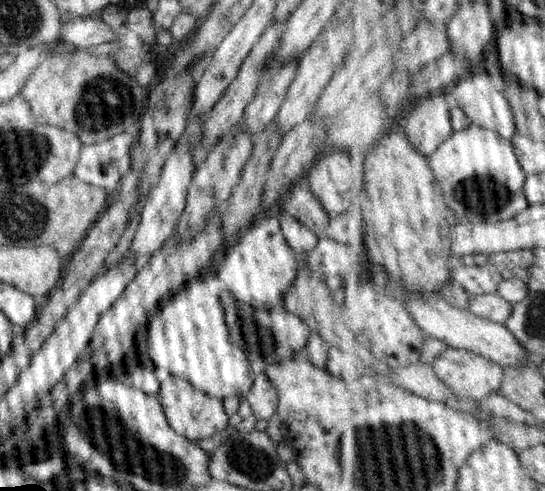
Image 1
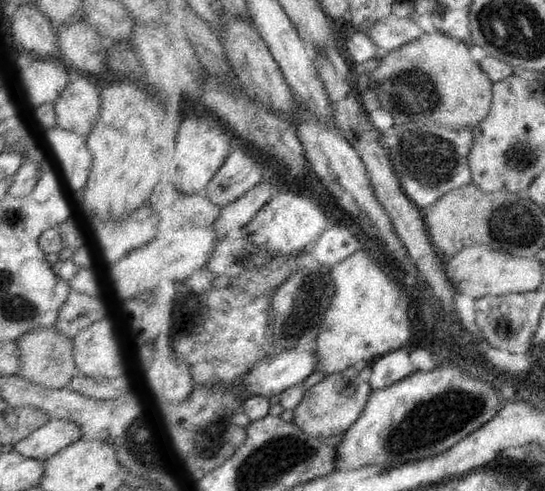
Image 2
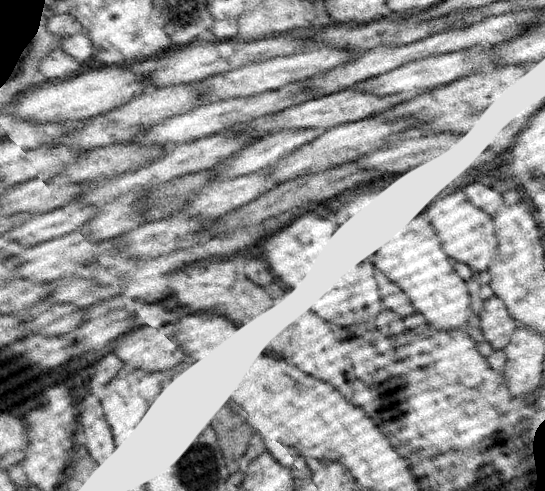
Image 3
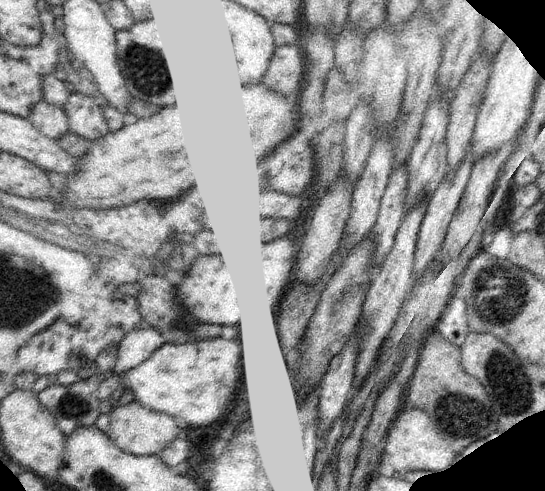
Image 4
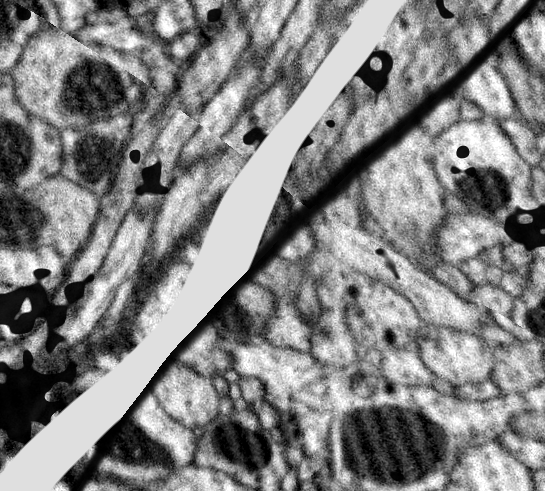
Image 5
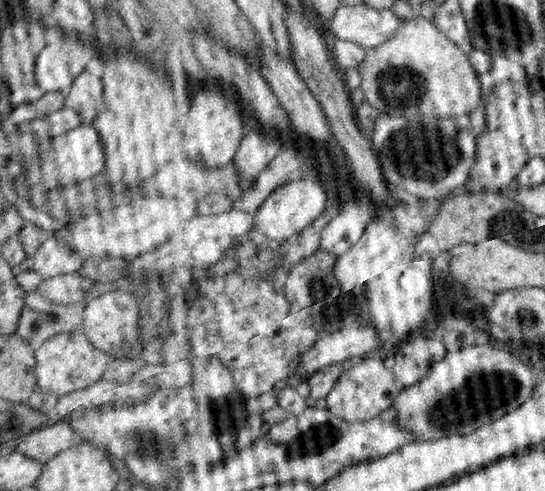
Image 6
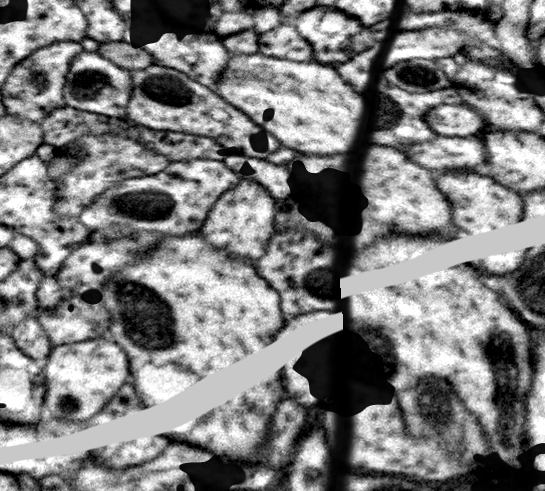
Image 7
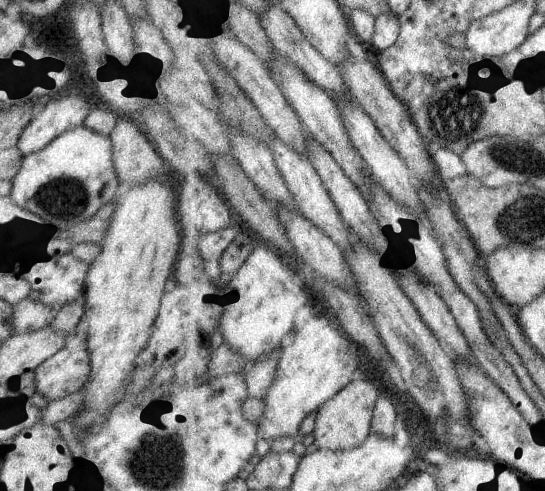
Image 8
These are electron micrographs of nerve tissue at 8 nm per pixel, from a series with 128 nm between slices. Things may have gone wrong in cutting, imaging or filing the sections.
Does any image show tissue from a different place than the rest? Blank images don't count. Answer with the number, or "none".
7

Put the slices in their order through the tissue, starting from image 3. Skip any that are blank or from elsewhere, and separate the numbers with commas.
3, 8, 4, 1, 5, 2, 6

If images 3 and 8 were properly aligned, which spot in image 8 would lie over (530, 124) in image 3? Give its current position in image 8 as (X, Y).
(462, 457)

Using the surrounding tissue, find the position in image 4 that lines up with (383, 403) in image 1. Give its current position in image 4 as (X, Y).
(65, 261)

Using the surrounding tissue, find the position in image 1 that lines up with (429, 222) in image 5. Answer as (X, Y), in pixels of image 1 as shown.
(428, 227)

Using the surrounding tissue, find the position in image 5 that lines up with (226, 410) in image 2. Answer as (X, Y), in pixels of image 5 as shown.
(279, 390)

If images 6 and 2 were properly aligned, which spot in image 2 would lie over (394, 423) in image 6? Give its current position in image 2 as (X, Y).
(364, 434)

